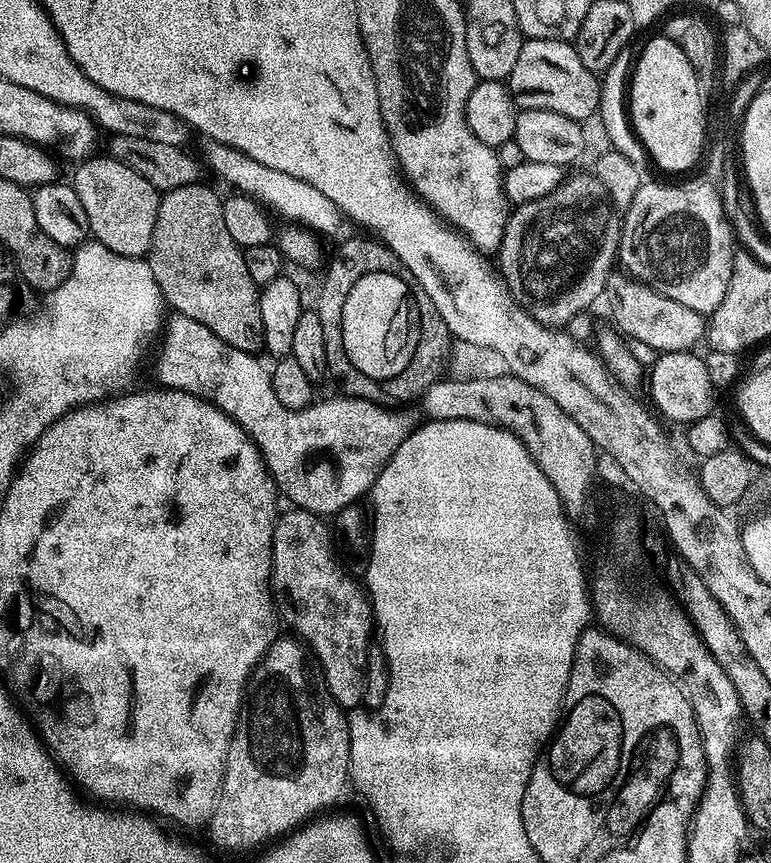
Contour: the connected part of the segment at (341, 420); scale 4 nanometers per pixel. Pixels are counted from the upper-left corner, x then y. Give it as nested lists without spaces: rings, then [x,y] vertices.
[[[172,314],[172,317],[167,317],[166,323],[162,328],[162,335],[164,334],[164,345],[160,348],[160,357],[156,360],[156,372],[160,375],[159,383],[166,388],[180,388],[184,392],[194,394],[198,398],[208,400],[218,410],[222,410],[233,422],[245,432],[253,442],[256,443],[256,449],[260,451],[260,457],[263,458],[264,464],[268,468],[268,473],[272,476],[272,481],[276,483],[276,491],[281,497],[284,496],[289,500],[289,505],[292,508],[301,508],[307,512],[312,512],[315,516],[321,518],[335,517],[337,512],[343,510],[348,505],[355,505],[360,499],[359,496],[367,497],[372,490],[372,484],[378,478],[378,474],[387,464],[392,462],[393,454],[398,450],[398,446],[402,446],[402,442],[411,434],[411,432],[418,427],[418,419],[412,412],[407,412],[408,408],[404,406],[385,406],[383,404],[375,404],[372,399],[363,400],[362,398],[350,398],[343,394],[335,394],[329,400],[317,399],[315,402],[308,405],[308,407],[295,412],[286,406],[282,406],[282,402],[278,402],[278,397],[274,395],[274,386],[272,385],[271,371],[259,359],[259,355],[243,352],[234,346],[230,346],[226,342],[222,342],[222,338],[218,338],[206,326],[202,326],[202,322],[194,322],[194,318],[186,318],[179,314]]]

